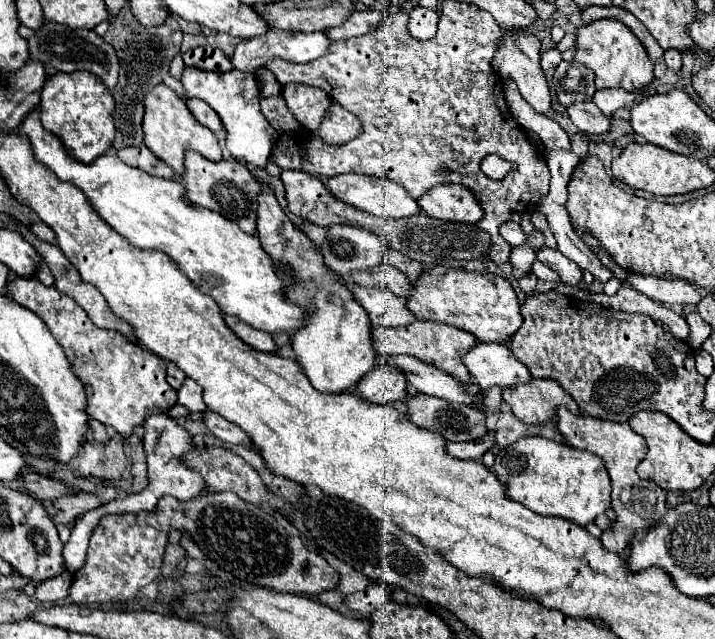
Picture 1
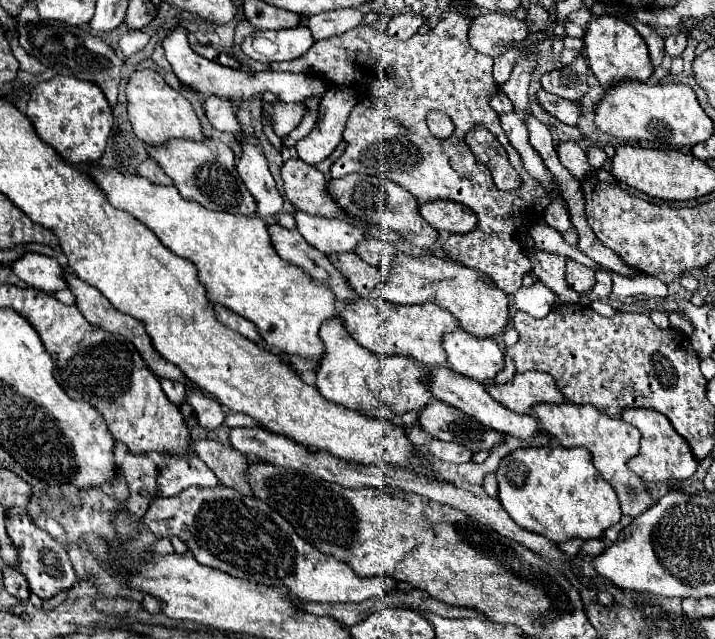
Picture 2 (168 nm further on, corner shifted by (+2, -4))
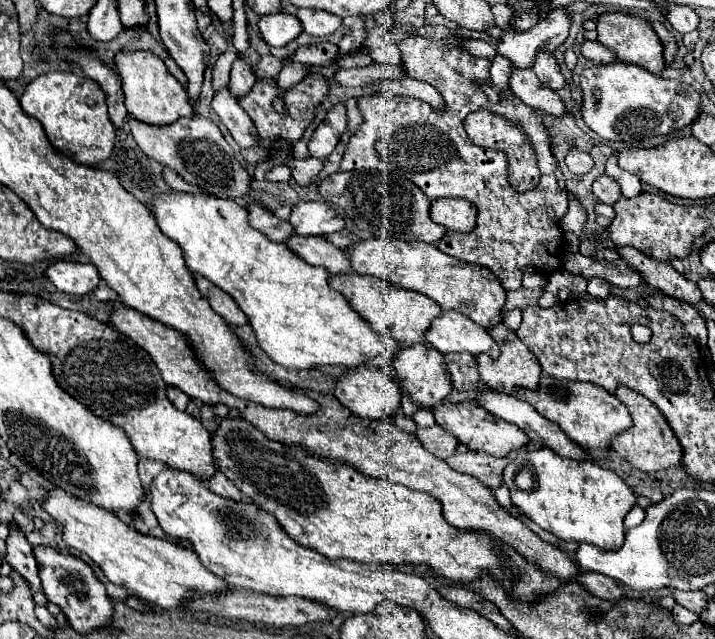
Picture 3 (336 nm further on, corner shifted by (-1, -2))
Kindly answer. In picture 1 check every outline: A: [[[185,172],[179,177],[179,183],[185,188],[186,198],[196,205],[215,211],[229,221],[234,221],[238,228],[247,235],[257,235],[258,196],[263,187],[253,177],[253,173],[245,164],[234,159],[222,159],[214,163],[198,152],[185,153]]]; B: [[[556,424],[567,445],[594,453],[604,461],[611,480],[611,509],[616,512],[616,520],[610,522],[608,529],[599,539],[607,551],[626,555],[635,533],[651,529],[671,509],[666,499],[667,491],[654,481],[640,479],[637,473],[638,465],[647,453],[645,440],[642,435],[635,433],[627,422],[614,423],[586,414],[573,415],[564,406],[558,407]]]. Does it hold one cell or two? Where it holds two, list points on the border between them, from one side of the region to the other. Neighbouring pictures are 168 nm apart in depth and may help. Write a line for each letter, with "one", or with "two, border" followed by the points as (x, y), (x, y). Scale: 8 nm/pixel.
A: one
B: one

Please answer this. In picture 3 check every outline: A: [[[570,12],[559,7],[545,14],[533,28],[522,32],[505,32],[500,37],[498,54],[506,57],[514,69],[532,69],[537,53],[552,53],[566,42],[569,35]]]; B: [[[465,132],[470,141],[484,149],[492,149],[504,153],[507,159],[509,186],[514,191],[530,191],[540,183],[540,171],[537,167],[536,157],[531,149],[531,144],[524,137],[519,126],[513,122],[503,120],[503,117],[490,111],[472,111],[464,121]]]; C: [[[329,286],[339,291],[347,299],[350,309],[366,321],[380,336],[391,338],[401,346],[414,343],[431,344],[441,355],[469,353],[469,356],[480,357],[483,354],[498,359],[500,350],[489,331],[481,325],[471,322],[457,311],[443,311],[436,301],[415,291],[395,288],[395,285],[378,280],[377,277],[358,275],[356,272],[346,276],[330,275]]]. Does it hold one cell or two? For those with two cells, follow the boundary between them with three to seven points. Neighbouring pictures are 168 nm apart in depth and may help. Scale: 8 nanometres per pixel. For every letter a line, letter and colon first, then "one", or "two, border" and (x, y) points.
A: one
B: one
C: two, border (443, 311), (427, 329), (425, 336), (427, 341)

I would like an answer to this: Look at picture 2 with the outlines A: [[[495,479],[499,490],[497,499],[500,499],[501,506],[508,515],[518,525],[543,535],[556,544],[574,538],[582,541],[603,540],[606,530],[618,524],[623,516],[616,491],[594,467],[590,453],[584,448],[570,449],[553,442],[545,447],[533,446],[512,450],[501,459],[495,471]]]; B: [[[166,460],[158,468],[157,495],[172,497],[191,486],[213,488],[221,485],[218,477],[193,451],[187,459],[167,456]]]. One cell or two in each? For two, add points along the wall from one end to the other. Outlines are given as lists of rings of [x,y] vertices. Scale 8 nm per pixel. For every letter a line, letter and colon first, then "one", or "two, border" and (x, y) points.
A: one
B: one

